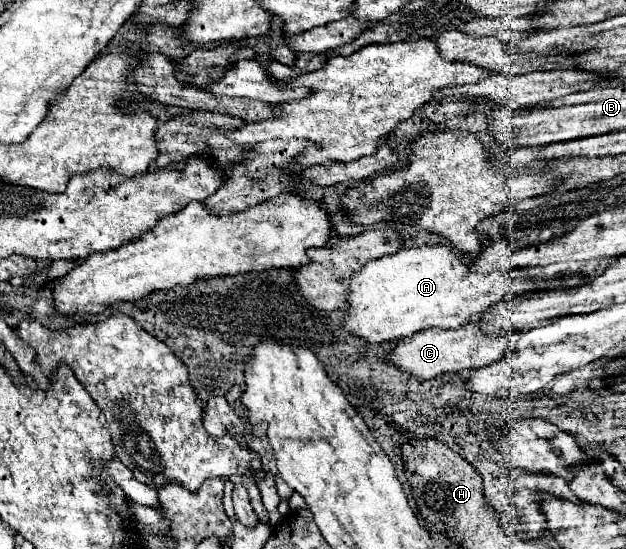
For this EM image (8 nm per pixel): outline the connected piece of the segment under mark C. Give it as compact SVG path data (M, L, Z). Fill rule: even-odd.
M478 321L468 323L466 327L460 327L460 329L426 329L412 335L410 339L396 343L390 359L400 369L416 375L418 379L430 379L446 371L462 373L464 369L486 367L502 359L502 355L508 353L508 349L518 337L520 337L520 331L510 331L510 329L502 333L486 333Z

